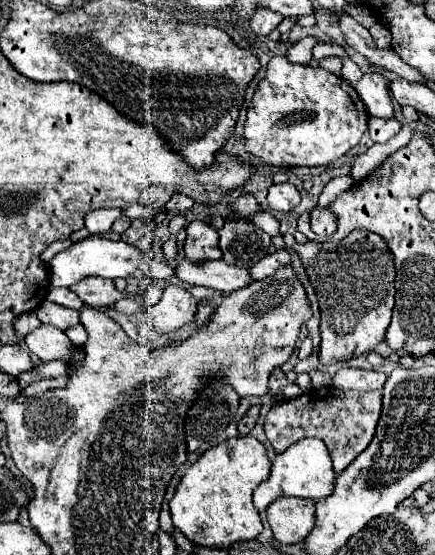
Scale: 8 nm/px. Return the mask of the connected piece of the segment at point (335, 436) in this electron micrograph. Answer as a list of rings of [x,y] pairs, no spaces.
[[[320,387],[306,391],[296,399],[274,403],[266,415],[264,431],[276,453],[286,451],[298,439],[318,437],[326,443],[334,473],[340,475],[372,441],[380,417],[382,393],[380,391],[340,391],[336,387]]]

